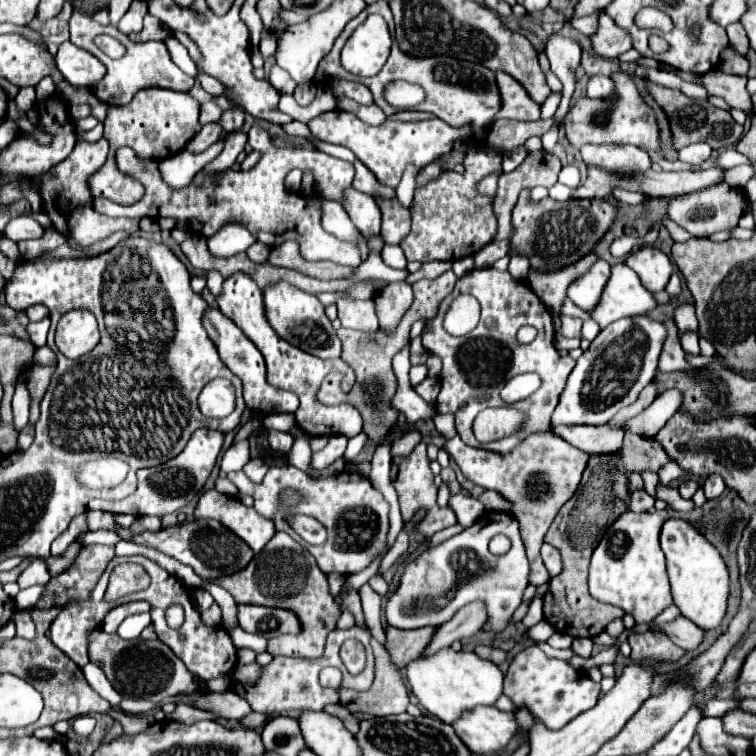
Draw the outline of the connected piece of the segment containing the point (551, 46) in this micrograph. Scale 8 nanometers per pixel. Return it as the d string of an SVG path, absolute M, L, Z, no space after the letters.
M555 34L555 36L549 36L545 52L547 52L547 58L551 62L553 74L563 84L563 100L559 106L567 112L569 104L571 104L571 96L575 92L575 86L577 86L575 72L577 72L579 62L581 62L581 48L571 38L563 38L563 36Z

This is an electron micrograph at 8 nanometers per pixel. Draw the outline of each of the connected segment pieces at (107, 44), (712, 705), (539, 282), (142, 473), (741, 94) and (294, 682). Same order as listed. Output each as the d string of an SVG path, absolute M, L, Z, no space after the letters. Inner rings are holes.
M95 40L99 50L103 50L109 58L123 58L125 56L125 46L121 46L119 40Z
M715 698L715 700L707 702L705 716L721 716L721 714L725 714L727 710L731 710L735 706L737 706L735 700L719 700L719 698Z
M591 252L591 254L585 254L579 262L565 266L563 270L555 270L555 274L539 274L537 270L529 270L529 278L527 278L529 286L545 302L545 306L551 314L559 314L561 304L567 296L565 294L567 286L573 280L577 280L579 276L583 276L591 268L591 262L595 262L595 260L597 260L597 256Z
M199 428L199 430L195 430L195 434L191 436L191 440L187 442L185 450L179 456L171 458L163 466L139 470L137 472L139 486L131 496L117 500L117 502L107 502L107 500L95 498L89 502L89 508L113 512L113 514L123 512L123 514L133 514L133 516L159 516L159 518L165 514L177 512L203 490L203 484L207 482L207 478L215 466L215 460L221 452L221 446L223 446L223 434L219 434L217 430ZM171 468L179 468L179 470L171 470Z
M711 70L701 76L701 84L709 94L721 96L730 107L736 109L752 109L751 96L746 89L748 78L725 74L721 70Z
M353 626L353 628L349 628L349 630L337 630L337 628L335 628L335 630L329 634L329 640L327 640L327 646L325 646L325 654L323 654L321 658L315 658L315 660L291 658L291 656L275 656L275 658L261 670L261 676L257 678L255 684L243 684L243 698L249 702L249 706L251 706L253 712L261 712L261 714L269 714L269 716L271 716L271 714L281 714L283 710L323 710L323 706L327 706L327 704L337 704L337 702L339 702L339 690L323 688L323 686L319 684L319 672L321 672L321 668L325 668L325 666L335 666L335 668L339 668L339 670L343 672L343 676L349 676L349 678L343 678L343 688L369 690L369 688L371 688L371 682L373 682L373 654L371 654L371 646L369 646L369 632L365 632L365 630L357 628L357 626ZM347 638L355 638L355 640L359 640L359 642L367 648L367 666L365 666L365 670L363 670L361 674L357 674L357 676L353 676L353 678L347 674L347 670L345 670L345 666L343 666L343 662L341 662L341 658L339 658L339 648L341 648L341 644L343 644Z

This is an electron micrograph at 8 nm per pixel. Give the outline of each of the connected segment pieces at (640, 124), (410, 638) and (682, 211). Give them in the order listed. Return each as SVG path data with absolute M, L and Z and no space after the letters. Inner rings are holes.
M619 72L613 76L613 80L617 86L617 100L615 102L581 98L567 112L567 116L563 118L563 124L567 130L567 140L575 148L581 148L583 144L633 144L633 146L649 148L649 150L663 154L661 146L659 146L659 130L657 130L653 110L641 100L639 90L633 84L631 76Z
M425 626L417 630L399 630L399 628L385 628L385 650L391 658L391 662L401 672L403 666L407 666L411 660L415 660L423 650L429 646L433 634L437 628Z
M725 180L719 182L719 186L709 186L707 190L697 190L691 194L681 194L673 196L669 200L667 208L667 218L685 228L693 238L709 238L715 232L735 228L739 218L747 212L749 208L749 198L743 188L733 188Z

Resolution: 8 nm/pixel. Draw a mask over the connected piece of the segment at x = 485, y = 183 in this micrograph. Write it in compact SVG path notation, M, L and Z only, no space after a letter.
M491 174L491 176L483 178L477 188L479 188L479 192L485 194L485 196L495 196L495 192L497 192L497 174Z

